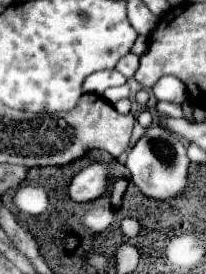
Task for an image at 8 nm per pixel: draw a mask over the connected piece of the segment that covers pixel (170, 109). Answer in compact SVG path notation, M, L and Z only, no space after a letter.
M158 102L156 108L166 114L166 116L172 116L172 118L182 118L182 107L180 104L174 104L174 102Z

